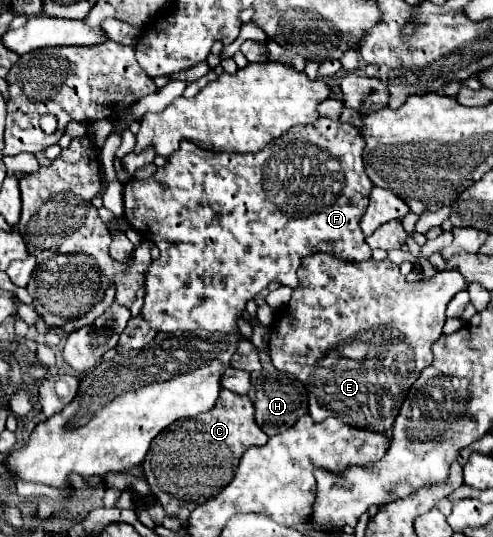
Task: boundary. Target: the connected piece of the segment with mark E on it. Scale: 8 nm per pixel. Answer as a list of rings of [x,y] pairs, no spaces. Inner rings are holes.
[[[331,255],[305,257],[297,277],[299,287],[293,291],[287,309],[277,317],[269,335],[269,355],[275,369],[307,379],[303,379],[303,383],[309,393],[309,415],[317,423],[327,417],[337,417],[347,425],[385,433],[393,425],[419,373],[431,365],[431,345],[443,335],[445,307],[455,293],[467,289],[465,279],[457,269],[451,269],[437,273],[431,281],[409,283],[401,275],[399,265],[389,259],[367,259],[355,263]],[[321,365],[329,367],[331,375],[317,377],[315,373]]]

